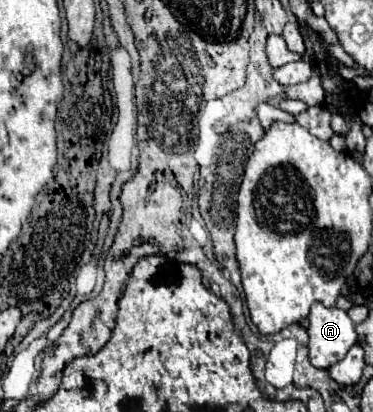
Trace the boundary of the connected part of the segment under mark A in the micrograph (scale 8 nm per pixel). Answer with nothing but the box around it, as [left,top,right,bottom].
[309,303,357,369]

